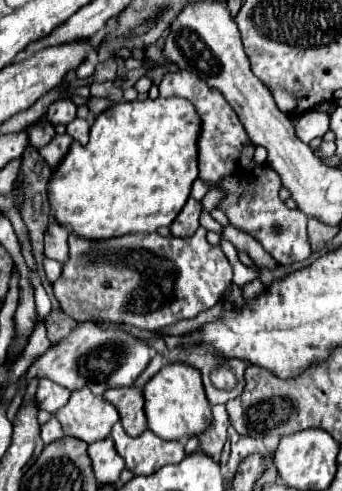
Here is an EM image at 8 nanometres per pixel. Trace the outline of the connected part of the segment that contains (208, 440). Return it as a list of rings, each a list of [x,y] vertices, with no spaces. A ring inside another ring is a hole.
[[[220,404],[220,406],[212,406],[212,414],[214,414],[214,422],[212,426],[202,432],[198,436],[200,440],[200,452],[208,454],[210,458],[214,458],[216,462],[220,460],[220,452],[222,452],[222,446],[226,442],[226,430],[228,430],[228,414],[226,414],[226,408]]]

